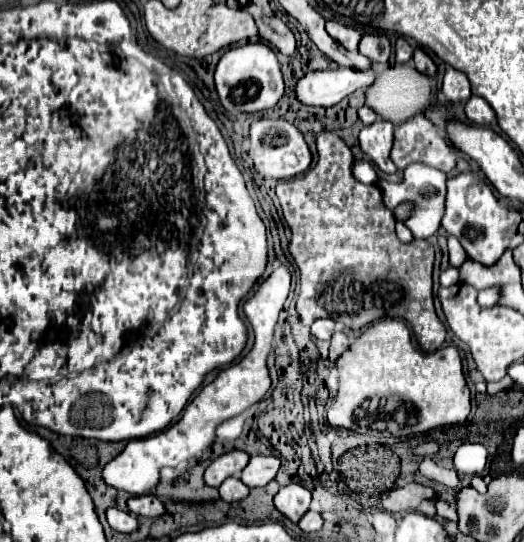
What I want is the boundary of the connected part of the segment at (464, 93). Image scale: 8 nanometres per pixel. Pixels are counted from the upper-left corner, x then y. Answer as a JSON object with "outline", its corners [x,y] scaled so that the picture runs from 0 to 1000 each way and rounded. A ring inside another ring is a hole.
{"outline":[[[853,124],[842,172],[861,190],[868,190],[876,183],[895,183],[899,179],[899,161],[895,161],[891,138],[872,131],[872,127],[865,127],[865,124]]]}

